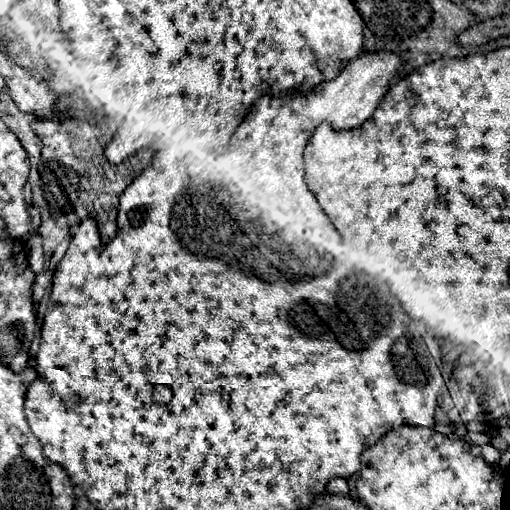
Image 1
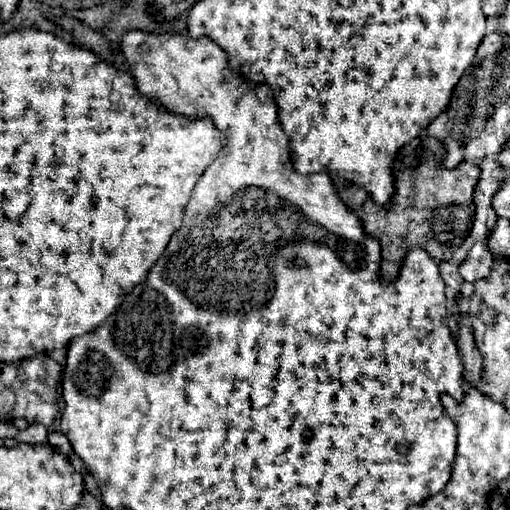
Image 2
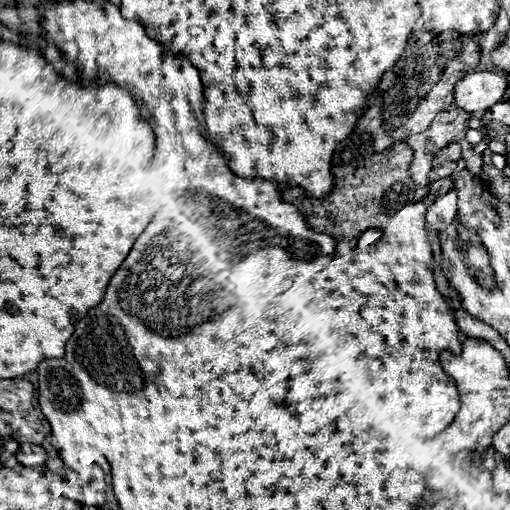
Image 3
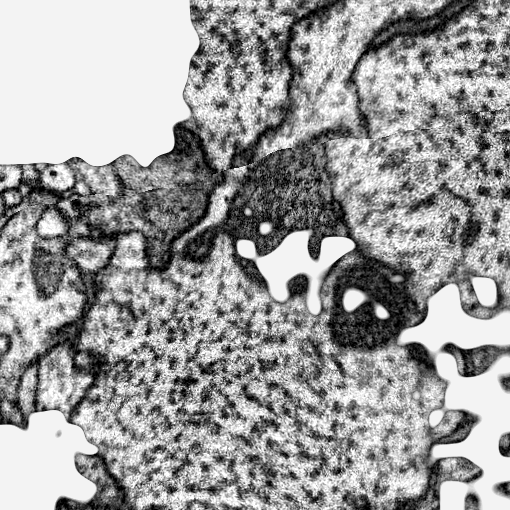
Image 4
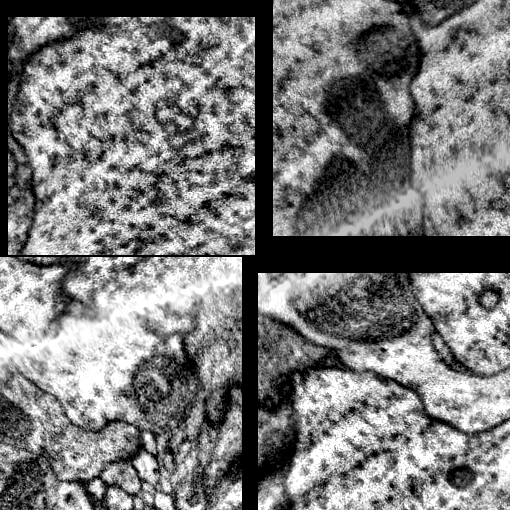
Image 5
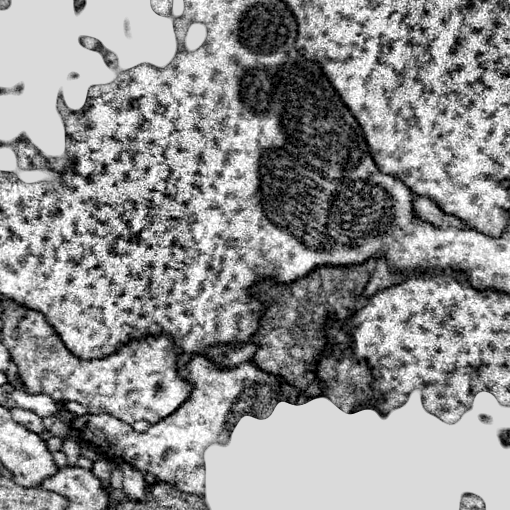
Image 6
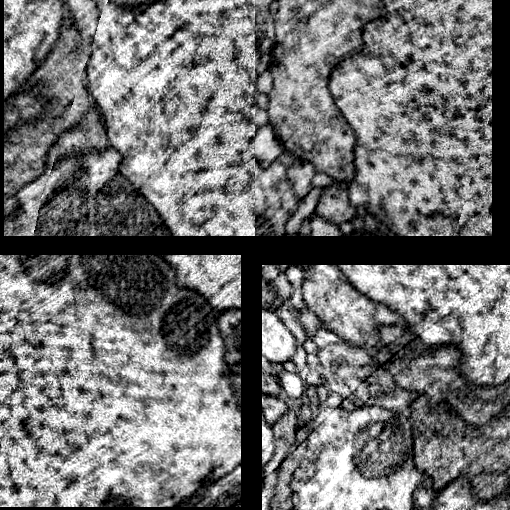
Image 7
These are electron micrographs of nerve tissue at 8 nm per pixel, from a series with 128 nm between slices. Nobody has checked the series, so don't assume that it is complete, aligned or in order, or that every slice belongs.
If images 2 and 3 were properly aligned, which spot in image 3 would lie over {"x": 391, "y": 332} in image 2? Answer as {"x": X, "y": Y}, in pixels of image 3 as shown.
{"x": 388, "y": 289}

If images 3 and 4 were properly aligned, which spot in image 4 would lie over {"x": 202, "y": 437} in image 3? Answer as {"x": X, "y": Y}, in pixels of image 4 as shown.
{"x": 326, "y": 418}

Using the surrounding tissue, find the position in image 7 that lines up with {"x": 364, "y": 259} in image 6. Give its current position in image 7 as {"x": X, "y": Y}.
{"x": 36, "y": 128}

